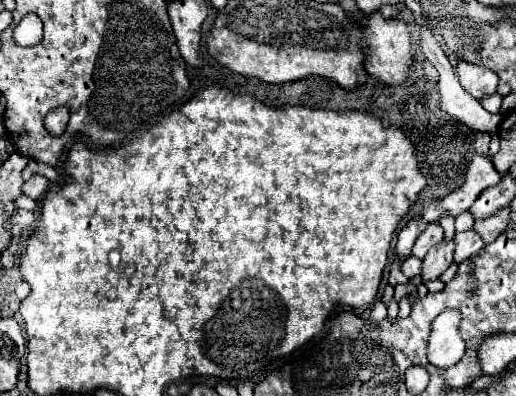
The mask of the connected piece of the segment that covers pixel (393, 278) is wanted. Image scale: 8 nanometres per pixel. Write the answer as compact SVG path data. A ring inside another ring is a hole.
M395 255L395 261L393 261L393 265L391 265L391 273L389 273L389 283L391 283L393 287L399 285L399 283L409 283L409 277L405 277L405 275L399 271L399 267L401 267L401 263L399 263L397 255Z

